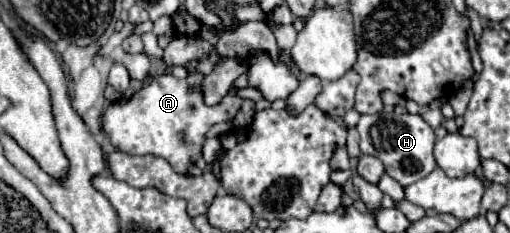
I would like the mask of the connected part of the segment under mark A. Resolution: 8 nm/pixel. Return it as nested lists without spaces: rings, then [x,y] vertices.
[[[169,73],[159,75],[151,85],[137,91],[131,99],[119,99],[111,103],[103,113],[103,131],[107,133],[111,145],[117,151],[123,151],[127,155],[157,155],[171,163],[171,167],[181,173],[189,175],[189,165],[195,163],[201,157],[201,149],[205,143],[205,133],[221,121],[231,121],[241,103],[243,97],[237,95],[237,87],[231,87],[227,95],[217,105],[205,105],[203,93],[195,91],[189,93],[189,87],[201,85],[205,75],[191,75],[185,79],[175,79]]]

